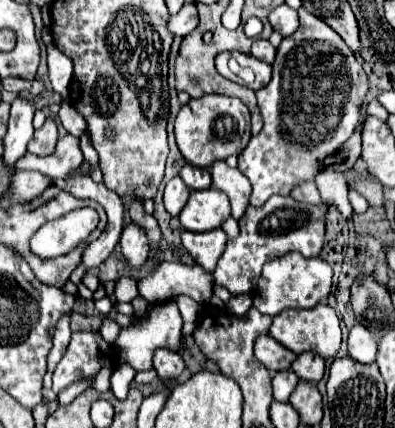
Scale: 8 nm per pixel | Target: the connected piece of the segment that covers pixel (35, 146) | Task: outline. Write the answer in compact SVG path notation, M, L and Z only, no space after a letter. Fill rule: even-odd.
M48 118L44 126L34 132L34 138L28 144L28 152L36 156L50 156L56 150L56 142L58 142L58 126Z

